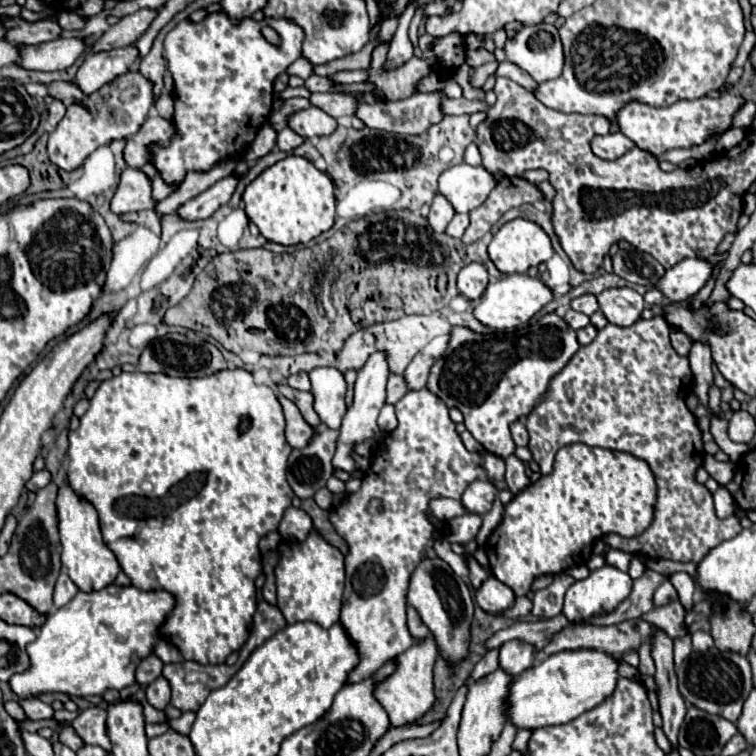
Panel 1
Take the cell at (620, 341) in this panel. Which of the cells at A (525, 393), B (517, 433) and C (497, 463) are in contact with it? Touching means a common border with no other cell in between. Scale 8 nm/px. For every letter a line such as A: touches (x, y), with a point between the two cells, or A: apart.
A: touches (550, 381)
B: touches (527, 431)
C: apart

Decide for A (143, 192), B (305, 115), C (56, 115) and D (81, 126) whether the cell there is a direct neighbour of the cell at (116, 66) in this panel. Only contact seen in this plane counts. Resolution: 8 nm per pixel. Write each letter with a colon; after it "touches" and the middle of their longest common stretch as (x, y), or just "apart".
A: apart
B: apart
C: apart
D: touches (110, 81)

